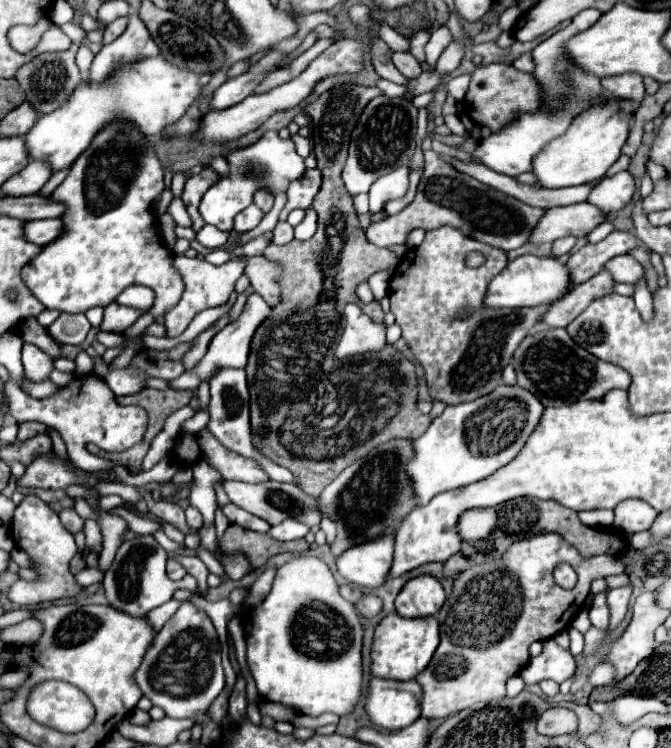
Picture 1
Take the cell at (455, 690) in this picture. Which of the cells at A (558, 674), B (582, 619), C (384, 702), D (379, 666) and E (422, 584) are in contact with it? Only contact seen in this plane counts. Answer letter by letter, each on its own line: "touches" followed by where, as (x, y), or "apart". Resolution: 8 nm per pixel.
A: touches (524, 665)
B: touches (576, 615)
C: touches (422, 695)
D: touches (435, 650)
E: touches (441, 606)

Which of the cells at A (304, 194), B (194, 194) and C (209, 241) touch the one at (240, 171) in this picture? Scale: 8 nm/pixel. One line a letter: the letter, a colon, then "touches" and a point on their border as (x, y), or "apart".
A: touches (295, 180)
B: touches (202, 197)
C: touches (217, 227)

